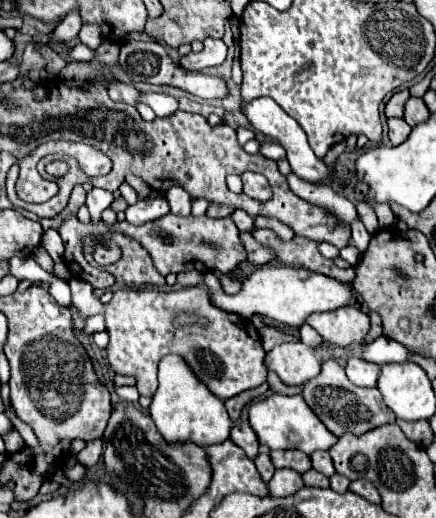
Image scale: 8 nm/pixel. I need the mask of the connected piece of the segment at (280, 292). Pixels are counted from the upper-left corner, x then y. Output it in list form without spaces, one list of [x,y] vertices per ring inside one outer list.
[[[263,265],[255,269],[245,281],[237,295],[227,295],[221,289],[219,279],[213,273],[205,275],[205,283],[211,291],[211,303],[223,311],[237,313],[245,319],[261,313],[271,317],[275,323],[285,323],[291,327],[301,327],[305,319],[317,311],[335,311],[343,305],[355,303],[355,293],[351,283],[341,283],[339,279],[327,277],[323,273],[313,273],[307,269],[287,267],[287,265]]]

